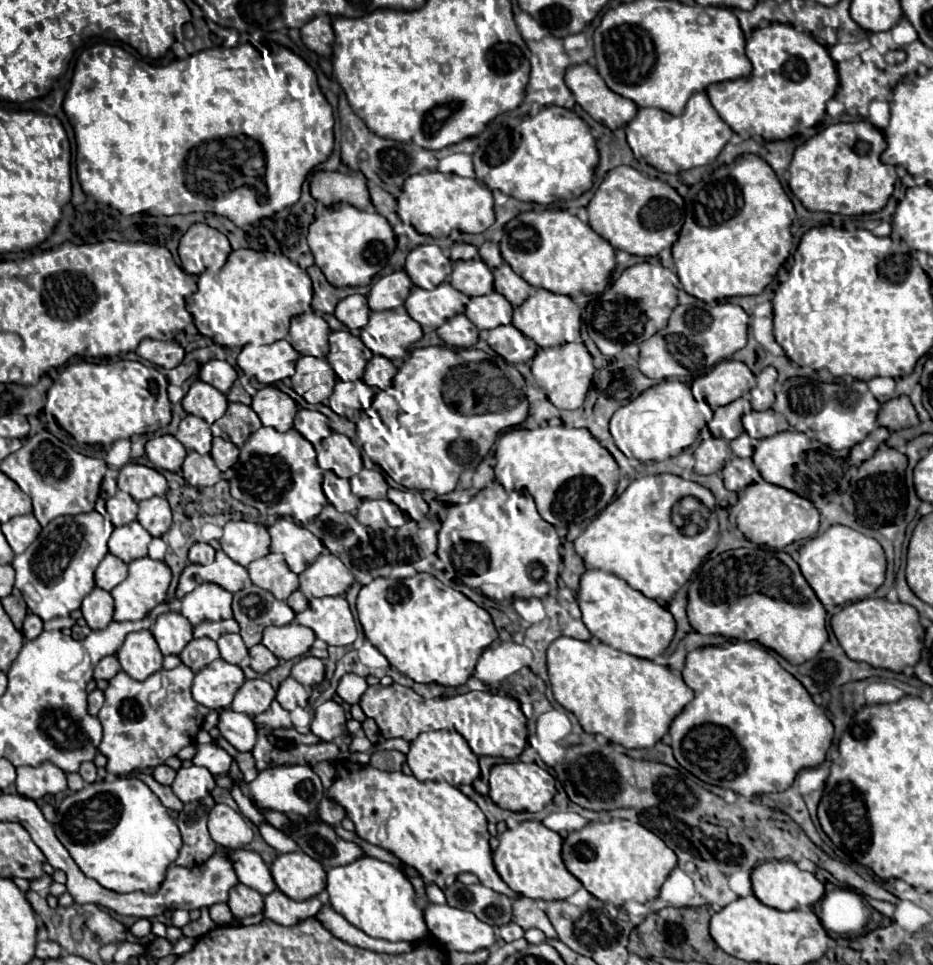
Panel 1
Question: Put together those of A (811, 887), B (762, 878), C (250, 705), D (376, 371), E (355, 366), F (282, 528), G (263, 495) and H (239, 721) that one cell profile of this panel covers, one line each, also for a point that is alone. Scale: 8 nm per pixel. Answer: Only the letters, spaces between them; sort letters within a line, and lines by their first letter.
A B
C
D
E
F
G
H

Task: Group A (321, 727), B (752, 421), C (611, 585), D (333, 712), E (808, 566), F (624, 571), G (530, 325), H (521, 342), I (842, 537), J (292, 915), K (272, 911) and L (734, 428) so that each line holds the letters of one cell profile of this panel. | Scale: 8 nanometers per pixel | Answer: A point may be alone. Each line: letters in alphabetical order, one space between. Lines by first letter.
A D
B
C
E I
F
G
H
J K
L

